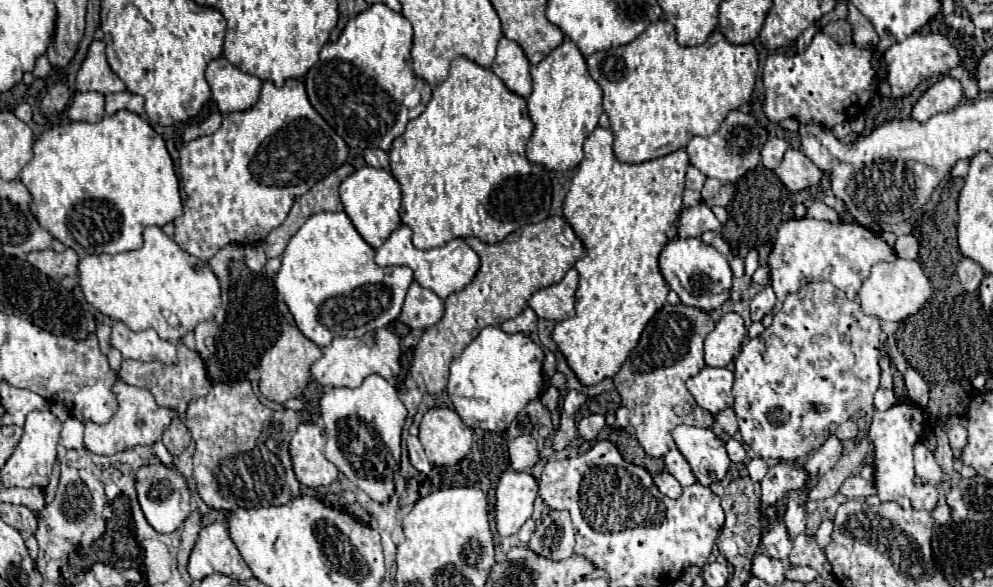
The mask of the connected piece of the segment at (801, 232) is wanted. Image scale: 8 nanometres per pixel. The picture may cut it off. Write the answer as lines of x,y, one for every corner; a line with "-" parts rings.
788,220
778,228
774,248
768,258
770,286
776,292
774,312
780,310
788,292
796,292
800,284
812,280
828,280
840,288
850,300
856,298
862,282
868,278
872,264
896,260
896,252
870,228
856,222
818,222
818,220

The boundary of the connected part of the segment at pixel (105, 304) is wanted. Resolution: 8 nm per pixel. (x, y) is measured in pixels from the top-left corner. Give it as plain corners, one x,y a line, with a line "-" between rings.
158,226
144,230
144,246
138,250
100,256
92,254
82,258
78,264
78,278
86,302
92,304
96,310
110,316
116,322
124,322
134,332
154,328
158,336
162,336
162,340
170,342
176,342
182,336
186,336
190,330
194,330
198,322
214,318
216,310
220,308
220,284
212,274
210,266
180,250
178,244
172,238
168,238

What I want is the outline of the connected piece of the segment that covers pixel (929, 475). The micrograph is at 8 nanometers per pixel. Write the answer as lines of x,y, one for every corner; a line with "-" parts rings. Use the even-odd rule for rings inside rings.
916,444
914,446
914,462
916,462
916,474
922,476
928,484
938,486
944,480
944,474
940,470
940,466
934,460
934,454
930,450
926,450
926,446

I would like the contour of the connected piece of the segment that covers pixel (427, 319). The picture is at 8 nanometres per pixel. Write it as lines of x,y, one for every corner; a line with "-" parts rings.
412,282
398,320
408,328
430,328
442,318
442,314
444,300
438,298
434,292
422,288
418,282

